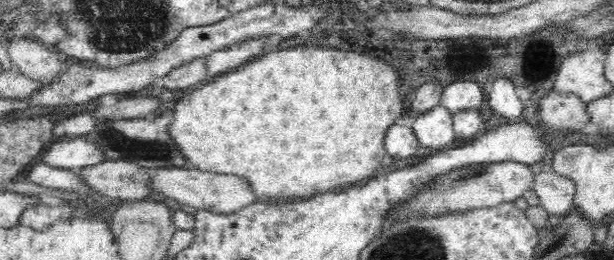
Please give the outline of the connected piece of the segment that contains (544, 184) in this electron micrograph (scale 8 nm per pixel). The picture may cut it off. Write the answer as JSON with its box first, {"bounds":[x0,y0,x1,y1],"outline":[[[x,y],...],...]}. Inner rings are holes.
{"bounds":[535,172,577,216],"outline":[[[555,172],[539,173],[535,180],[537,197],[541,206],[551,215],[565,216],[575,207],[577,185],[575,181]]]}

